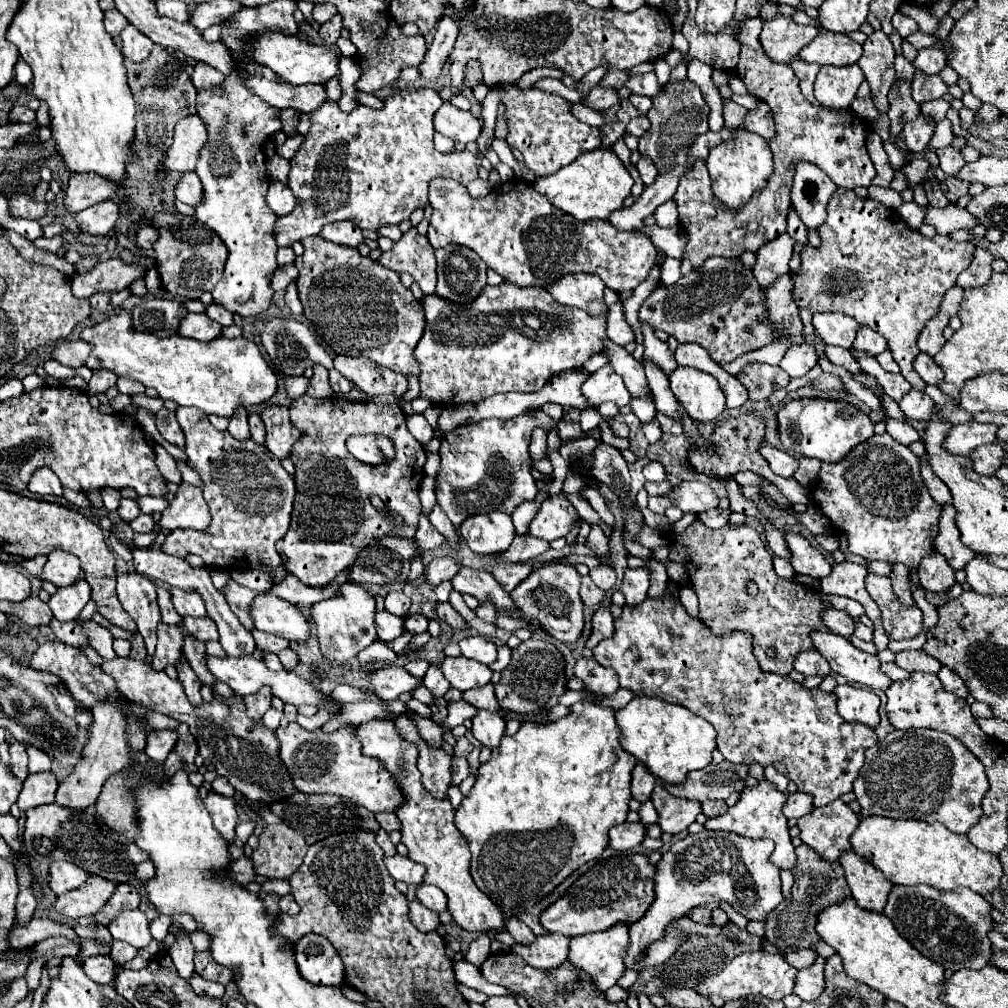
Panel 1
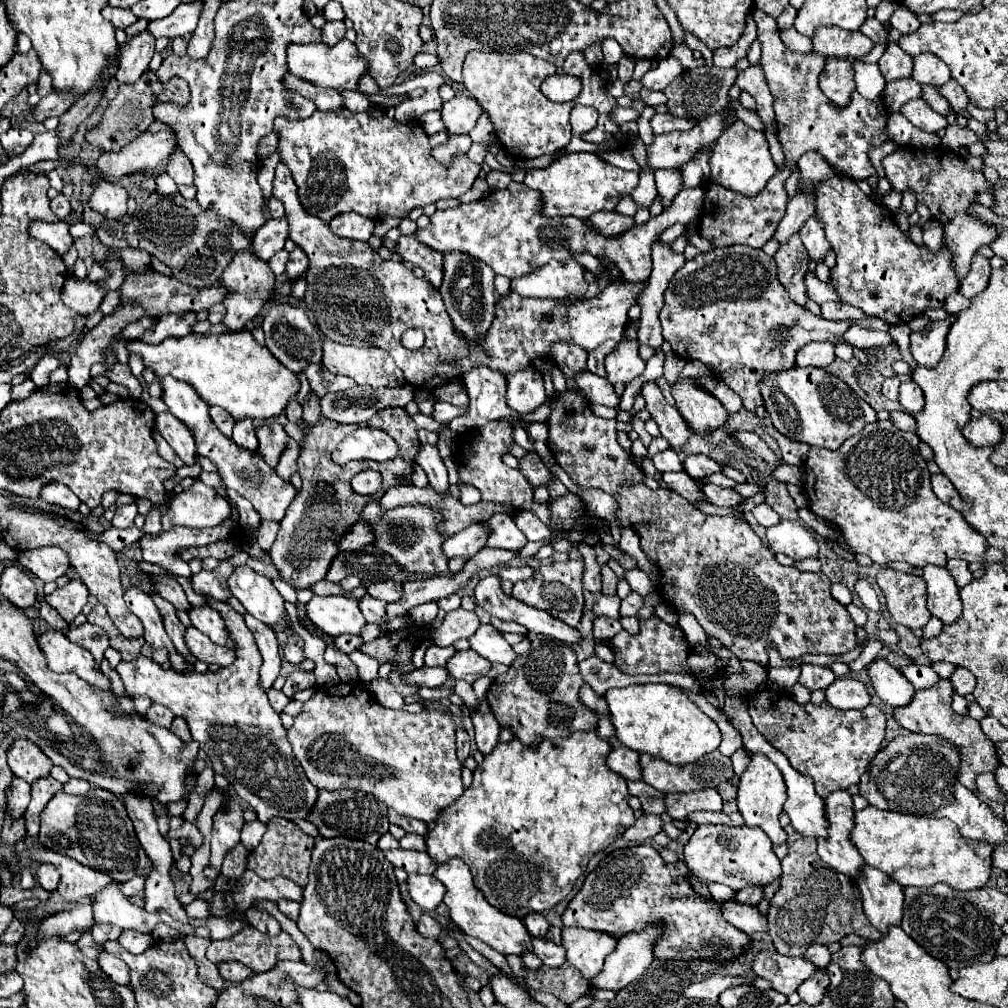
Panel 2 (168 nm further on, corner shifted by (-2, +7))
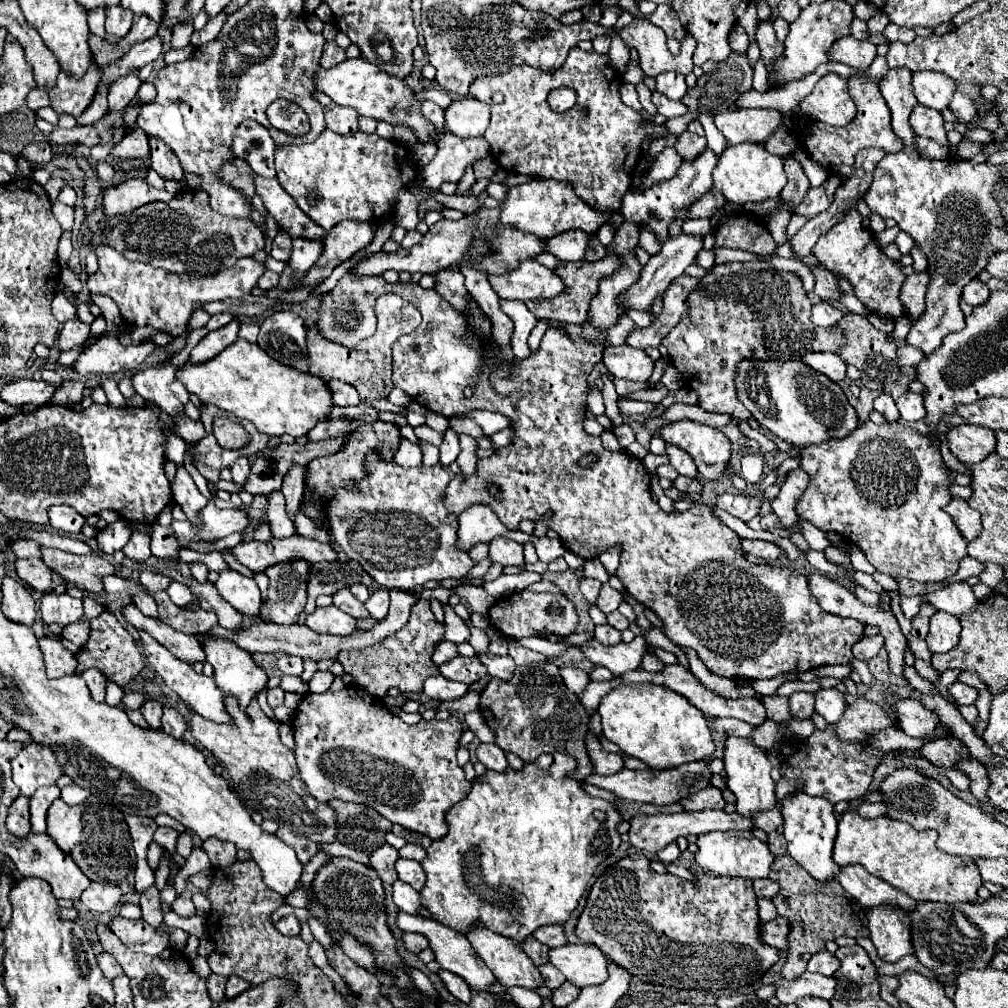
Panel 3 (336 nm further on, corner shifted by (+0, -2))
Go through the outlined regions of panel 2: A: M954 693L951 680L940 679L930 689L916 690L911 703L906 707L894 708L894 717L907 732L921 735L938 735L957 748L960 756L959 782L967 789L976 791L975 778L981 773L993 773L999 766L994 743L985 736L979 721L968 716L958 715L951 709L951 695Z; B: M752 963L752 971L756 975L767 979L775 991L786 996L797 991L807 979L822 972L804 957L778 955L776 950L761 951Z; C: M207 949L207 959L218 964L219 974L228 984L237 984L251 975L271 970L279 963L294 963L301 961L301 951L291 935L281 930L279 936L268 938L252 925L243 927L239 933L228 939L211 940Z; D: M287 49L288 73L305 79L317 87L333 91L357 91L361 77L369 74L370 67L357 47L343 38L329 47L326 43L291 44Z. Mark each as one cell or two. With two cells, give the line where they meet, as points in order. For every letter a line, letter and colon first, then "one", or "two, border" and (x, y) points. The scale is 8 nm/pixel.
A: one
B: one
C: two, border (218, 964), (227, 960), (237, 960), (244, 964), (253, 974)
D: one

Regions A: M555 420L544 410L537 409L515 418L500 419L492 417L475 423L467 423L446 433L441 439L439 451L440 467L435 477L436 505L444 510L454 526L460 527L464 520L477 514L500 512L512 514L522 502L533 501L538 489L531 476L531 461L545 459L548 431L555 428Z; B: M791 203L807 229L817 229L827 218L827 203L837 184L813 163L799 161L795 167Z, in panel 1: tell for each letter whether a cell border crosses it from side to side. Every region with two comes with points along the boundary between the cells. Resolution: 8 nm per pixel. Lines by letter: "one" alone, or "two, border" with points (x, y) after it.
A: two, border (547, 431), (542, 428), (536, 428), (531, 433), (527, 446), (531, 460)
B: one

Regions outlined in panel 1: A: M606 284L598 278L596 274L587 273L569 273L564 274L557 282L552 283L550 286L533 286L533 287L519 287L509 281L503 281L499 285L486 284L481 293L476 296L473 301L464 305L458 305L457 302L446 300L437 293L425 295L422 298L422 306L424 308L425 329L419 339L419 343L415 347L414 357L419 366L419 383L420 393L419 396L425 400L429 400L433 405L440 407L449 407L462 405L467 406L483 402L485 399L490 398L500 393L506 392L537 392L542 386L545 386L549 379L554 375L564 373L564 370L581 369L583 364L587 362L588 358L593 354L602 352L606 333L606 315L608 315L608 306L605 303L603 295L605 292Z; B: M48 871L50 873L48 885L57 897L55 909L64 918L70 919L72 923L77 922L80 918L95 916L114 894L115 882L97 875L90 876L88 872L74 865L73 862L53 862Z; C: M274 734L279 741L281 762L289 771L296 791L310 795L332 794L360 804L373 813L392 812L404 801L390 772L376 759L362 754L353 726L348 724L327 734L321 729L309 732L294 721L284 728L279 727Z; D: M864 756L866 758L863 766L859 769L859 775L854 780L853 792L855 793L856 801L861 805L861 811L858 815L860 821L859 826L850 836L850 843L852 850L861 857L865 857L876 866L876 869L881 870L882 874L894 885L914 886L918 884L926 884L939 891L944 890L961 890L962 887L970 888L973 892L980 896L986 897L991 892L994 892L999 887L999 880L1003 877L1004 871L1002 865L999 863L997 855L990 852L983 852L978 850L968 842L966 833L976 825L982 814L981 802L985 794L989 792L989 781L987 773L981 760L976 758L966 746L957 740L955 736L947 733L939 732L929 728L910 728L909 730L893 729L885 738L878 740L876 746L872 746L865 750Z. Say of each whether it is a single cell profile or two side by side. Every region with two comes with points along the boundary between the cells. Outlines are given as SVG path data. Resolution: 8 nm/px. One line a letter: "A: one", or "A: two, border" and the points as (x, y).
A: two, border (545, 288), (558, 303), (580, 308), (589, 314), (606, 314)
B: two, border (91, 876), (79, 887), (56, 895)
C: one
D: two, border (860, 819), (868, 815), (921, 819), (928, 823), (942, 823), (954, 832), (965, 834)

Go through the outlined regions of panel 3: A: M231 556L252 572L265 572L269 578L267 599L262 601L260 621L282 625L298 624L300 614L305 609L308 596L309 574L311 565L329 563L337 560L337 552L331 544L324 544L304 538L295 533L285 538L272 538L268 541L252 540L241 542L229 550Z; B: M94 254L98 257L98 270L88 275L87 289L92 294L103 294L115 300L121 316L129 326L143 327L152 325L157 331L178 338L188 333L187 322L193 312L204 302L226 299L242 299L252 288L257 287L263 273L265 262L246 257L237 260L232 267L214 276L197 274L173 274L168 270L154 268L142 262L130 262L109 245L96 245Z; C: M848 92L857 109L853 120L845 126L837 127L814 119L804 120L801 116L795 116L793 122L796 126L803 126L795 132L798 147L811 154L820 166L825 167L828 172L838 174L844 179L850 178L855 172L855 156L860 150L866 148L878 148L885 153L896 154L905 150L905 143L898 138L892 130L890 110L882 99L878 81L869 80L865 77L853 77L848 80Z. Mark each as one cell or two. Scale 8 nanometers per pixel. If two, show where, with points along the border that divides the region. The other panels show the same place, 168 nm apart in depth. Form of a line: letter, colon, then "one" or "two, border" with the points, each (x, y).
A: two, border (311, 564), (302, 558), (288, 559), (273, 563), (263, 571)
B: one
C: one

